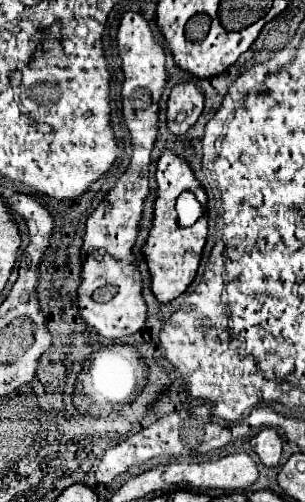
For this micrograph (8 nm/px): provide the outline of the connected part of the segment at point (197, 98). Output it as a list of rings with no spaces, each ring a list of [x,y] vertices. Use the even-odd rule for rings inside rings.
[[[190,83],[176,85],[168,97],[168,107],[166,107],[168,131],[172,135],[186,133],[196,123],[202,109],[204,109],[204,93],[198,87]]]

